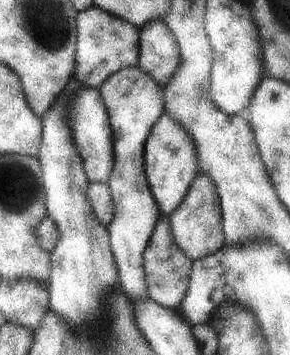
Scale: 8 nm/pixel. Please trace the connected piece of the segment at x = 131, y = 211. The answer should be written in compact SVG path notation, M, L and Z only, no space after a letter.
M141 66L115 73L101 88L114 126L116 165L108 185L116 202L115 220L108 229L120 270L121 286L137 306L147 300L143 253L161 214L144 169L144 148L149 133L163 114L163 88Z

